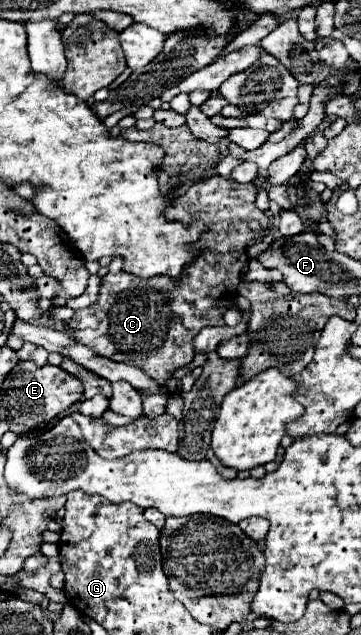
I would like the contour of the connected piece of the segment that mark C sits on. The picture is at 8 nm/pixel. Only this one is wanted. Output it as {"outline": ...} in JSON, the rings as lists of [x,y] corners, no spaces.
{"outline":[[[219,175],[203,179],[201,183],[189,187],[189,191],[185,195],[175,199],[175,207],[171,207],[167,211],[167,215],[171,219],[185,223],[185,225],[193,223],[193,221],[207,223],[209,231],[199,239],[197,247],[209,249],[209,251],[203,251],[189,267],[185,267],[181,279],[169,279],[165,275],[151,277],[151,279],[139,279],[139,277],[129,275],[121,269],[121,265],[123,265],[121,259],[113,259],[113,263],[109,265],[109,273],[101,279],[101,293],[99,293],[97,303],[93,303],[93,307],[75,311],[75,315],[69,321],[65,321],[65,327],[73,333],[73,339],[77,339],[79,343],[91,347],[99,355],[105,355],[107,359],[113,359],[119,363],[129,363],[129,365],[143,369],[159,385],[157,393],[147,395],[153,405],[167,403],[167,397],[169,397],[167,381],[173,379],[173,373],[177,369],[181,369],[193,361],[195,335],[207,325],[223,325],[225,323],[223,313],[227,311],[227,305],[235,297],[237,287],[241,283],[243,267],[249,261],[247,249],[243,249],[243,247],[247,247],[249,239],[263,239],[263,233],[255,233],[249,229],[249,221],[257,219],[261,223],[263,231],[269,227],[269,219],[265,217],[265,213],[255,207],[255,197],[257,197],[257,187],[253,183],[241,185],[241,183],[223,179]]]}

